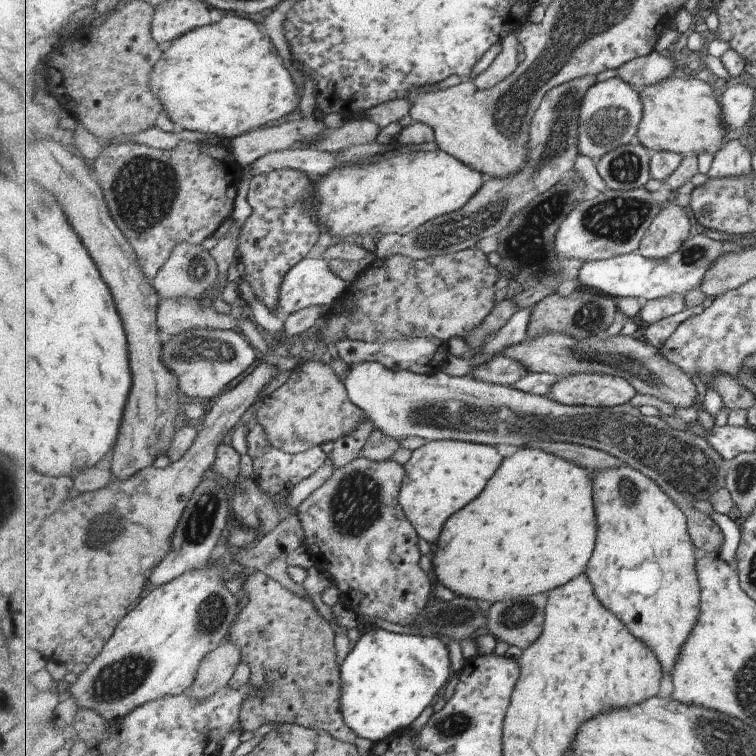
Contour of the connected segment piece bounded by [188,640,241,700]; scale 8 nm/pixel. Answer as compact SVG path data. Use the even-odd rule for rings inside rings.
M226 640L219 645L217 650L213 650L210 656L205 656L202 667L199 668L199 674L188 695L193 700L211 698L215 692L219 692L231 682L240 661L241 650Z

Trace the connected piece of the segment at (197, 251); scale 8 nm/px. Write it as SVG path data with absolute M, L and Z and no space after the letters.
M181 242L175 252L171 252L171 258L159 270L159 276L152 284L158 294L165 299L172 298L193 298L203 300L207 298L207 290L218 278L219 269L217 262L213 260L210 250L203 246L195 246L191 242Z

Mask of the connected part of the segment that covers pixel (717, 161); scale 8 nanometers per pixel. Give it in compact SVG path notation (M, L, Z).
M730 139L714 154L713 164L709 174L711 179L721 179L731 176L749 176L753 172L753 154L745 148L743 142Z

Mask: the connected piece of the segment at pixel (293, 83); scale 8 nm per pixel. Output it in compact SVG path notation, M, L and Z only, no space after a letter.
M227 14L218 22L195 28L164 47L161 60L151 72L151 90L161 100L175 130L189 130L230 141L259 126L281 120L295 112L301 102L299 84L285 66L273 40L263 36L258 24L235 14Z

